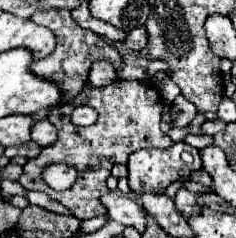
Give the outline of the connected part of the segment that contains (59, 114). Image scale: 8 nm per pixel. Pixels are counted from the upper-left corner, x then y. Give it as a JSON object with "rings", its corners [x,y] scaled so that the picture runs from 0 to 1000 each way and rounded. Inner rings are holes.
{"rings":[[[483,336],[475,353],[458,353],[449,370],[432,370],[432,378],[407,378],[407,370],[381,370],[381,361],[364,361],[356,378],[347,378],[347,395],[331,395],[297,437],[271,437],[271,445],[237,445],[237,454],[220,454],[212,462],[212,487],[203,487],[203,504],[246,538],[246,597],[229,605],[229,613],[203,613],[203,622],[178,622],[178,639],[169,639],[169,655],[153,655],[153,664],[136,664],[136,672],[119,672],[110,681],[110,697],[102,697],[102,723],[93,723],[93,739],[85,739],[85,773],[110,790],[110,798],[161,798],[161,807],[186,807],[186,815],[203,815],[203,807],[220,807],[203,782],[195,782],[195,765],[178,756],[178,714],[195,706],[195,697],[212,697],[212,689],[229,689],[229,681],[271,681],[271,689],[305,689],[322,714],[331,714],[331,756],[314,765],[314,782],[297,790],[297,798],[280,798],[280,807],[220,807],[220,815],[203,815],[220,840],[237,840],[237,849],[254,849],[254,857],[271,857],[280,874],[297,874],[297,891],[322,908],[322,916],[339,916],[339,924],[364,924],[364,916],[398,916],[398,908],[432,908],[432,899],[449,899],[449,874],[432,866],[432,849],[424,849],[424,832],[432,832],[432,815],[449,815],[458,807],[458,782],[449,782],[449,748],[466,739],[466,714],[475,714],[475,697],[483,689],[534,689],[542,681],[542,655],[559,647],[559,639],[576,639],[576,630],[593,630],[593,622],[712,622],[712,613],[729,613],[729,597],[720,597],[720,580],[703,571],[703,563],[686,563],[686,546],[678,546],[678,496],[686,496],[686,445],[695,445],[695,420],[686,420],[686,403],[669,395],[669,370],[661,370],[661,353],[636,353],[636,345],[568,345],[568,336]],[[347,437],[373,437],[373,445],[390,445],[407,471],[415,471],[415,504],[407,504],[407,521],[390,521],[390,529],[373,529],[373,538],[331,538],[331,529],[314,529],[305,513],[297,513],[297,471],[322,454],[322,445],[347,445]]]}

